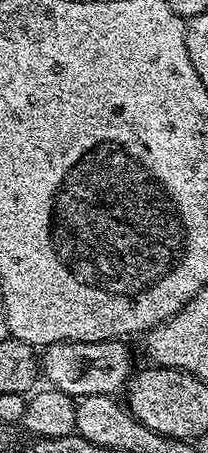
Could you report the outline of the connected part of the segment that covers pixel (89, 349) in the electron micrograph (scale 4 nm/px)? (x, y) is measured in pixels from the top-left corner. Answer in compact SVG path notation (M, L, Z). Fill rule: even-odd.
M118 339L109 341L65 341L50 343L41 351L41 375L48 379L50 386L56 391L72 397L86 395L118 396L126 388L132 374L131 351L126 342Z

